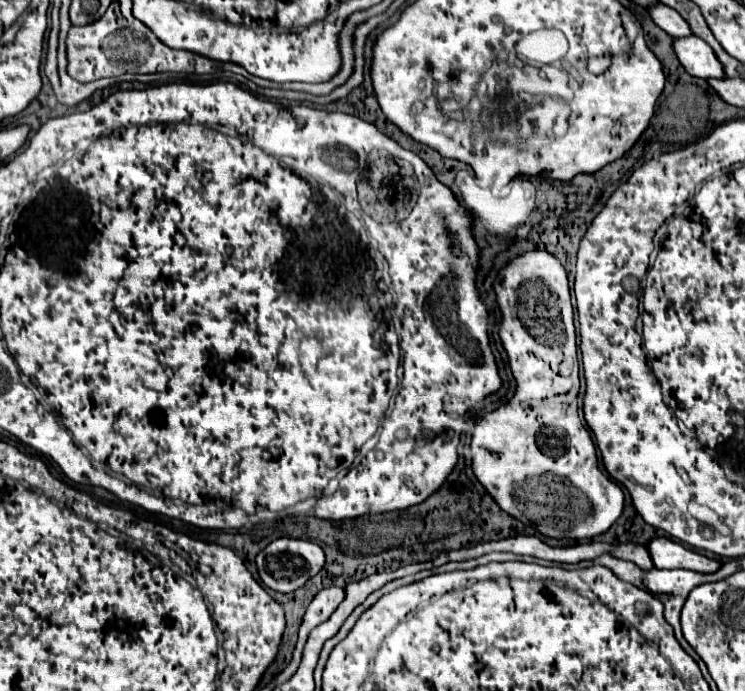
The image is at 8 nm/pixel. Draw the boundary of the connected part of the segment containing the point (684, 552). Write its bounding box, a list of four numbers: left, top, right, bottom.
[647,538,723,574]

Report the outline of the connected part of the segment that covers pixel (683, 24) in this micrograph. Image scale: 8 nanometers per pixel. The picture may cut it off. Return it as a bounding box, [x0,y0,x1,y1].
[649,4,693,38]

